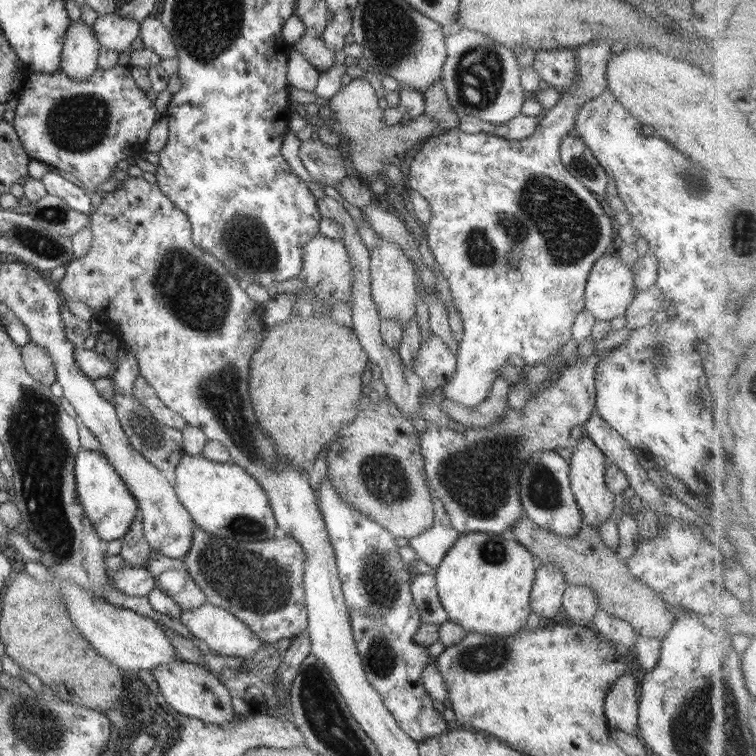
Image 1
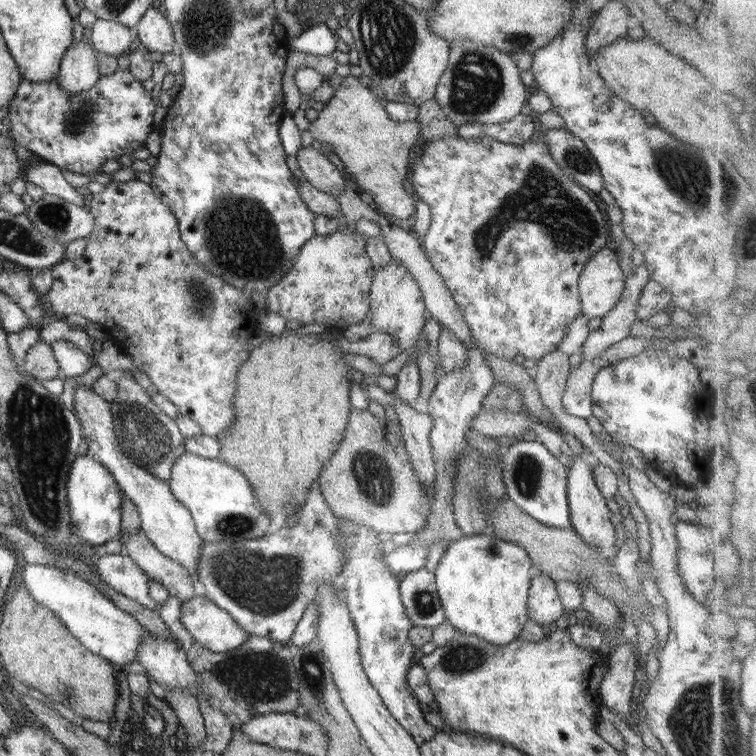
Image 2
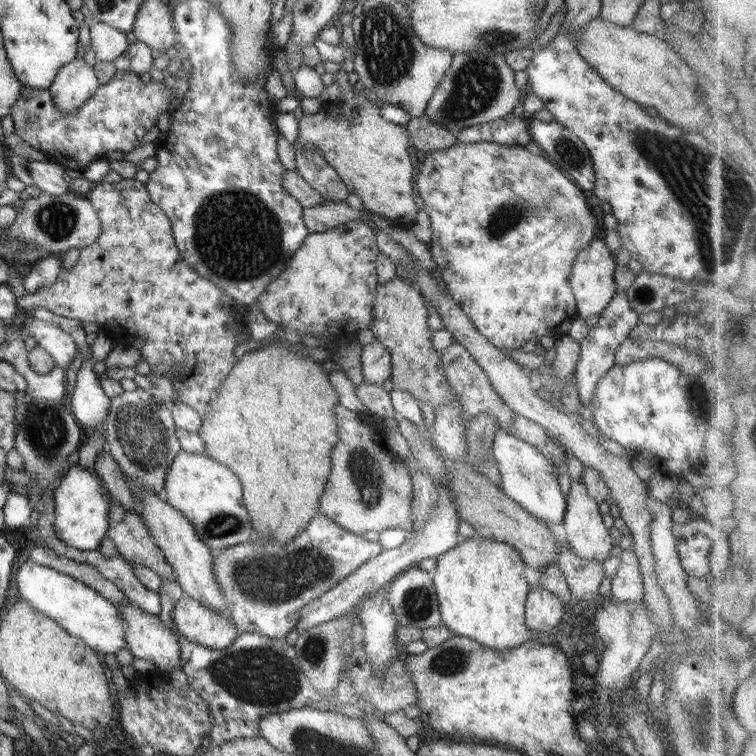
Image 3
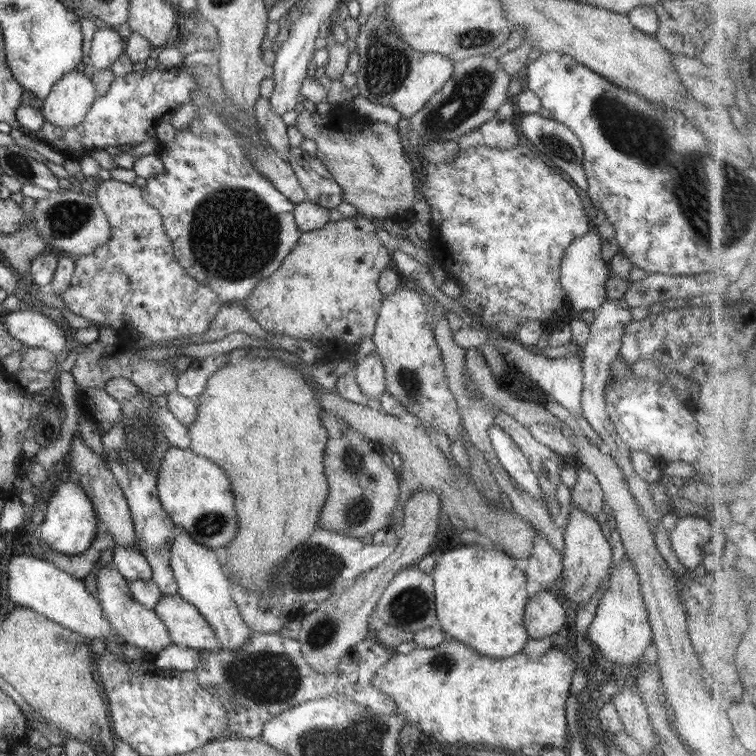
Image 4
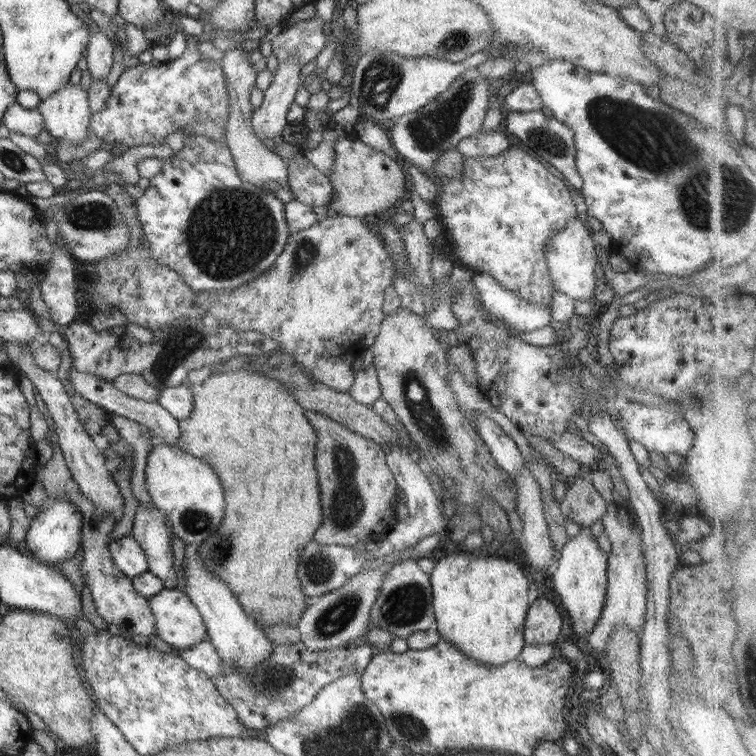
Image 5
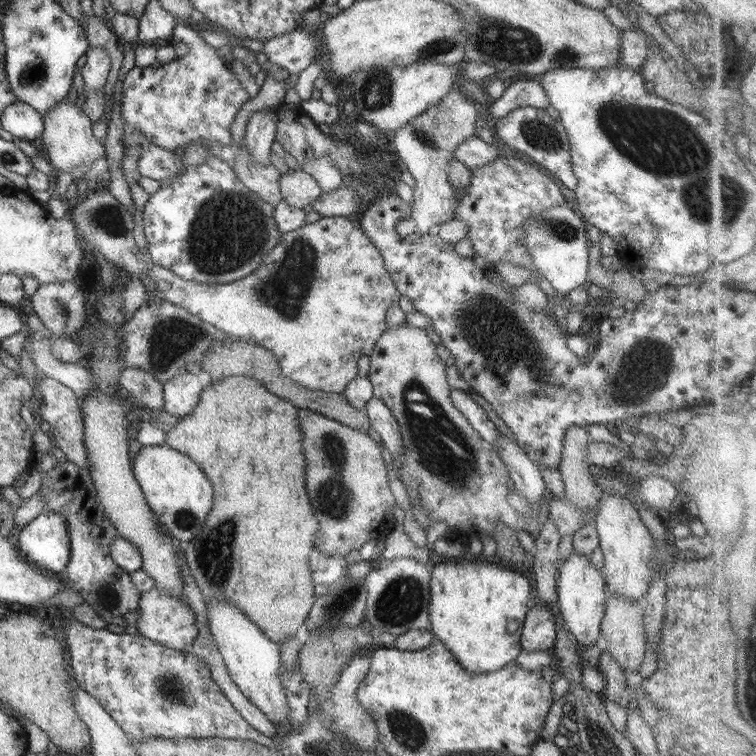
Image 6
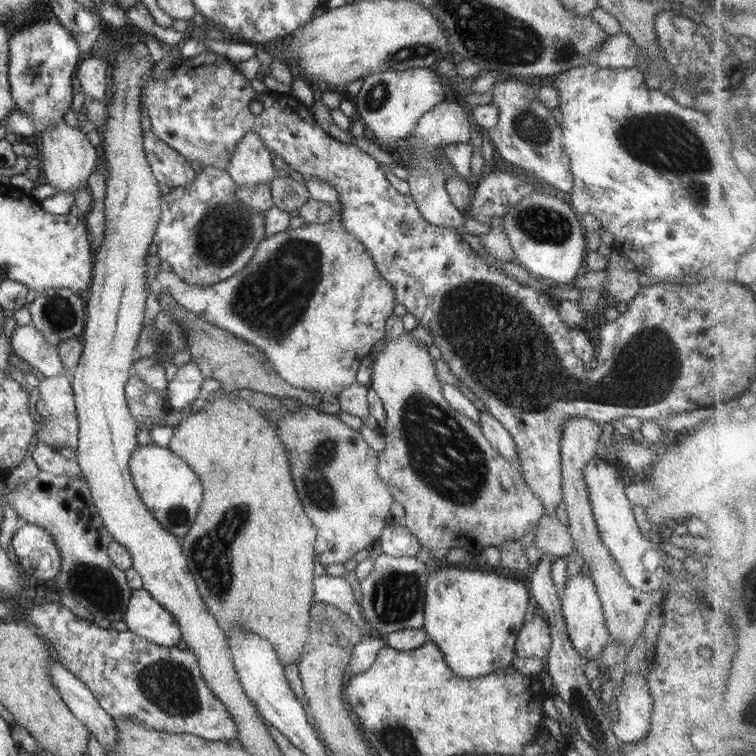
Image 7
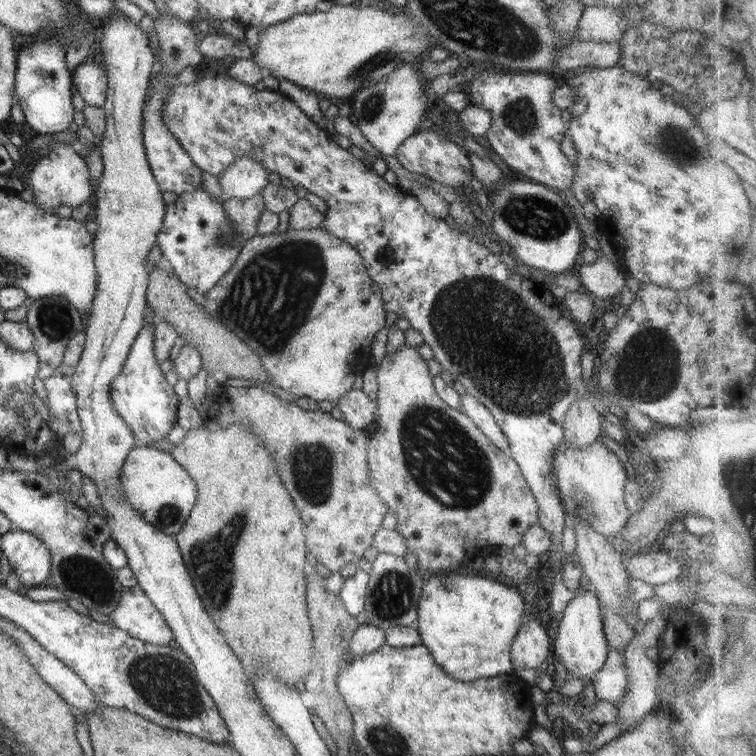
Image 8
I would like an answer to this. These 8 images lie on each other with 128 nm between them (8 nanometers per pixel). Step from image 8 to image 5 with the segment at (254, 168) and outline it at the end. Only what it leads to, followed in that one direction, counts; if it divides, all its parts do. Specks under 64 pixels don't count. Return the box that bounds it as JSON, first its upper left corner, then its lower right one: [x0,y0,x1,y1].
[252,58,302,141]

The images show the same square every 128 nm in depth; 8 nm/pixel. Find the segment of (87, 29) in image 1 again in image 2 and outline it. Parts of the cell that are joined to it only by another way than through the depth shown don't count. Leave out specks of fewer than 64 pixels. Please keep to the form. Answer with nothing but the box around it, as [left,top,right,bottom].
[58,39,100,95]

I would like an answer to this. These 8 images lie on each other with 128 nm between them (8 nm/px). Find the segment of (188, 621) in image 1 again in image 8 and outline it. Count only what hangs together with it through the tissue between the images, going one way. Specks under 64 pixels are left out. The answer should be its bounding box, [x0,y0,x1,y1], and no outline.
[108,587,173,646]

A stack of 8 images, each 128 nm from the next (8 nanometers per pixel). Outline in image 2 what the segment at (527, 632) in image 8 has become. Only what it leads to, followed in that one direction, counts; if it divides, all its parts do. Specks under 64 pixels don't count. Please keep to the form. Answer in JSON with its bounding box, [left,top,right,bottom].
[528,575,564,624]

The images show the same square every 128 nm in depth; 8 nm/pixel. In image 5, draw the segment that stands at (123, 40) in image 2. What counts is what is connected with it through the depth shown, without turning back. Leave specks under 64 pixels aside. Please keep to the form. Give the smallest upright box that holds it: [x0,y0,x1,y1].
[86,25,114,81]

